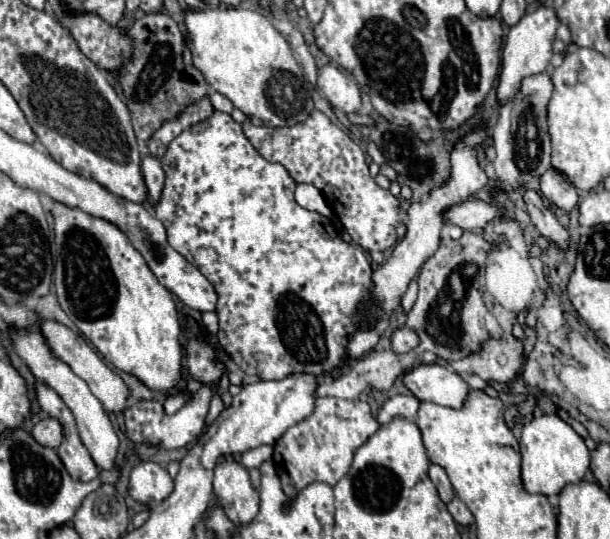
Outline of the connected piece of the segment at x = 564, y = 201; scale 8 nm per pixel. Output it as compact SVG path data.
M549 168L541 176L541 194L555 204L557 208L563 208L571 212L577 206L577 190L575 186L555 168Z

